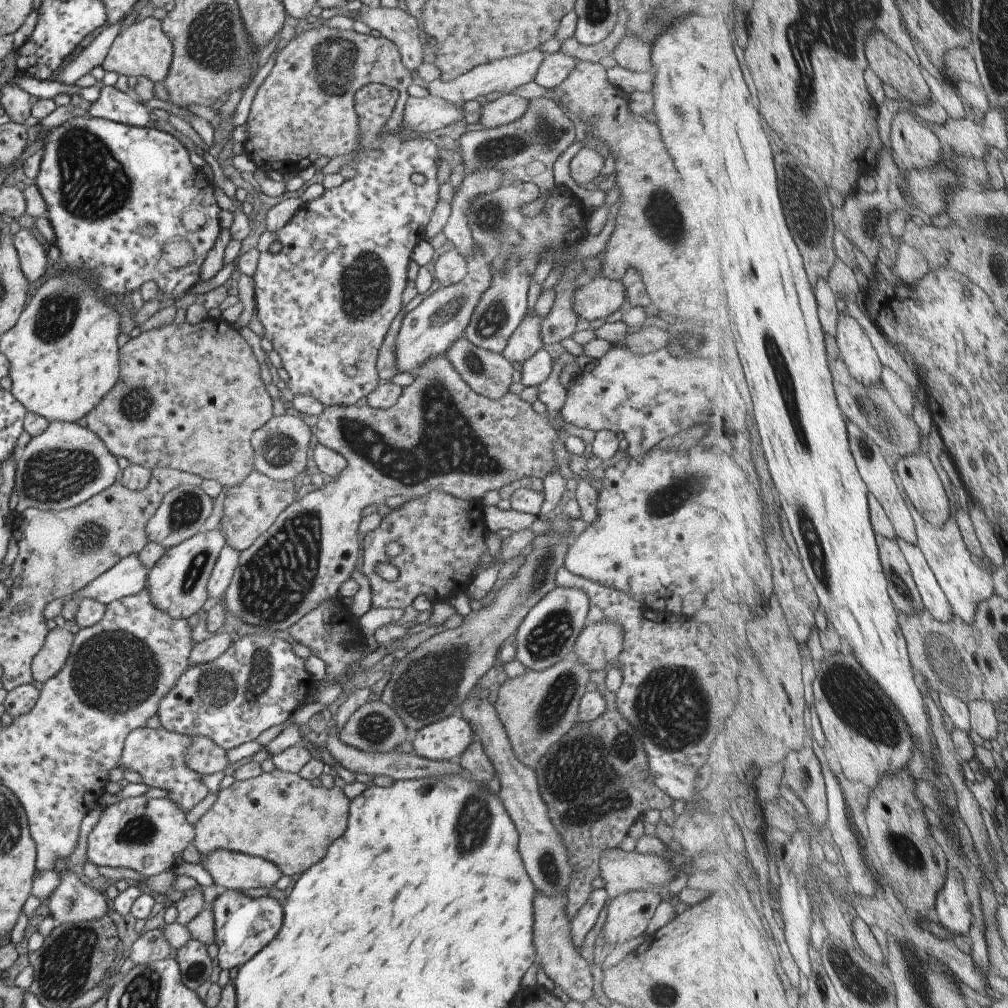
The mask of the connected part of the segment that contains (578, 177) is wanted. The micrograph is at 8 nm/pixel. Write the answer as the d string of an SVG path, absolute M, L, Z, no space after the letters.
M588 144L579 149L575 156L569 160L568 170L571 180L577 186L583 186L587 182L591 182L595 176L599 175L603 168L603 156L593 150L593 145Z

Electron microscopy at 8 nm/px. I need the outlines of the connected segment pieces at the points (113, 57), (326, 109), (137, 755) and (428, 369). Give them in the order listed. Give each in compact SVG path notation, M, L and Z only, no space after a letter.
M145 17L142 20L134 20L127 28L123 28L113 39L103 62L101 69L105 72L115 72L120 76L145 76L153 82L165 82L165 76L171 64L172 48L169 38L161 30L161 24L153 17Z
M323 25L304 30L277 52L271 70L257 87L245 121L248 134L242 144L243 152L255 163L256 168L265 173L274 170L295 174L321 156L333 158L349 154L354 150L359 136L355 109L356 92L369 83L390 86L398 94L389 123L384 127L385 132L397 130L401 124L405 101L409 97L407 88L411 85L410 72L401 64L397 46L382 36L373 37Z
M139 726L125 737L121 758L121 768L115 767L108 774L108 780L117 782L123 778L123 772L135 772L141 777L141 784L151 788L165 790L173 804L177 804L183 814L191 810L208 794L208 788L202 782L203 774L197 774L185 766L185 750L191 744L191 738L185 734L169 732L159 726L156 729L149 729L147 726Z
M435 356L435 358L429 358L425 364L421 364L421 368L415 368L412 374L415 374L413 382L409 386L403 387L401 390L401 396L397 398L397 402L384 410L371 408L371 406L355 406L355 405L337 405L324 407L319 419L315 426L315 436L319 445L323 448L329 448L333 452L337 452L339 456L343 456L346 460L345 468L341 471L339 476L335 476L329 484L321 487L318 490L311 491L301 497L299 500L293 501L277 518L273 521L273 524L269 525L269 528L265 532L261 533L250 545L249 548L239 551L239 558L235 572L233 573L231 582L225 591L223 596L223 606L225 612L233 614L242 623L265 627L267 630L288 630L291 628L299 618L305 616L310 610L313 610L316 606L319 606L321 602L327 602L327 600L333 600L338 596L337 590L339 590L339 584L343 580L347 579L355 566L355 560L357 560L357 549L359 542L357 542L357 530L358 524L362 519L361 513L365 506L371 506L371 504L379 505L384 503L387 498L391 496L407 496L408 498L419 498L419 496L425 496L433 490L439 492L445 492L449 496L457 496L461 500L479 500L485 492L489 490L499 490L503 486L507 486L510 481L521 480L521 478L527 478L527 476L537 476L537 478L545 478L547 474L555 472L557 470L557 462L553 458L553 442L559 438L559 432L551 426L551 422L547 420L545 415L537 414L531 409L531 405L521 400L519 395L513 393L505 393L499 399L491 399L475 392L475 390L469 390L469 386L463 382L463 379L455 372L455 369L449 360L445 356Z

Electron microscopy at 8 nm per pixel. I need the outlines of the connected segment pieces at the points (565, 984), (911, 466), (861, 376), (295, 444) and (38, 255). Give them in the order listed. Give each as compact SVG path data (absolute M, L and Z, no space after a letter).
M537 888L533 896L533 946L538 964L544 974L552 980L570 1000L583 1003L593 998L590 963L583 960L569 940L571 923L565 914L568 890L561 896L543 896Z
M920 452L905 458L897 457L894 465L909 502L932 525L941 528L950 514L949 496L935 464L925 452Z
M844 313L840 316L839 330L835 337L839 358L845 360L849 372L865 386L877 384L881 378L883 364L859 322Z
M285 413L266 420L250 438L253 449L253 471L276 481L291 481L305 468L307 448L311 438L310 430L303 420Z
M20 228L14 235L13 248L17 252L19 258L19 272L23 272L23 276L27 278L29 286L35 286L44 273L47 262L46 249L43 248L43 242L39 236L33 236L35 230L29 228Z

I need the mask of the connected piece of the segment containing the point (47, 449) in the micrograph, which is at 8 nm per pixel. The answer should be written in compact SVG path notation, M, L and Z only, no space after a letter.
M50 422L47 428L32 436L23 448L15 453L15 476L13 476L13 491L17 495L16 515L26 508L38 508L42 511L61 512L81 502L90 496L113 486L119 479L121 470L115 462L115 457L101 440L87 427L76 423Z

